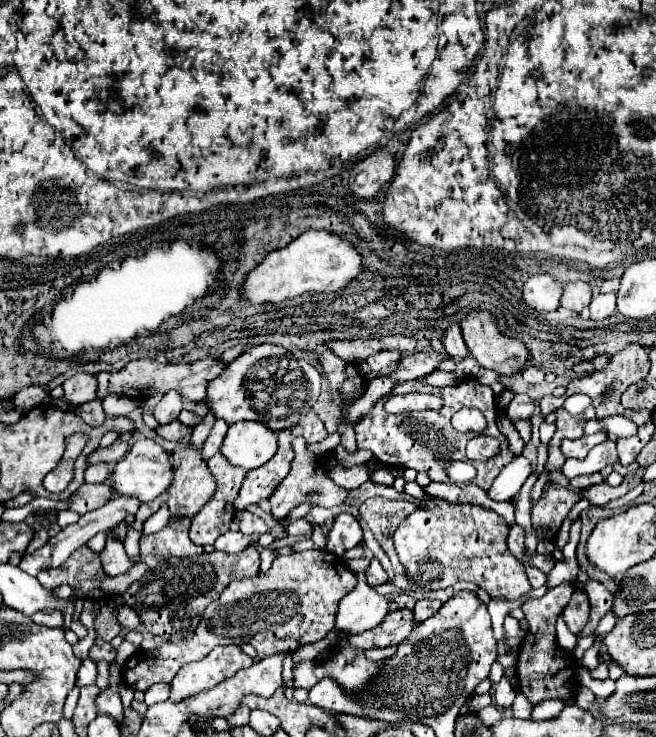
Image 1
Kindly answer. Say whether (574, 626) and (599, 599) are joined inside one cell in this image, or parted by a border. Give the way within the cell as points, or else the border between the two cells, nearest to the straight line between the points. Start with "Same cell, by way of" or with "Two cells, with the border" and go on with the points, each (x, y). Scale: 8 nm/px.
Two cells, with the border (577, 589), (587, 592), (591, 606), (591, 618), (589, 623), (587, 623), (587, 627), (579, 636)

